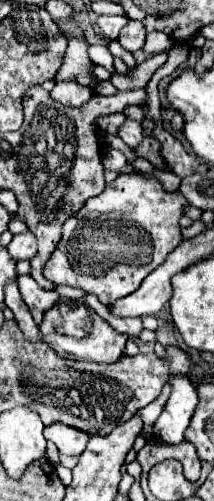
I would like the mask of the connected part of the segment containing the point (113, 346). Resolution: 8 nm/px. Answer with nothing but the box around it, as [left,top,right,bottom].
[41,304,125,362]

